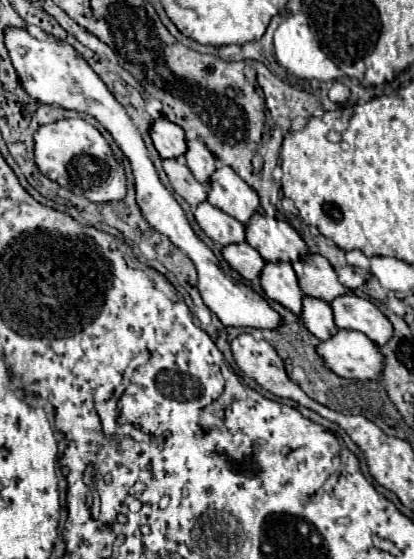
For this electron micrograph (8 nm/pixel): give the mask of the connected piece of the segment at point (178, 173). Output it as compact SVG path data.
M165 159L163 169L165 169L175 193L179 193L191 205L191 209L195 209L197 205L207 201L207 187L201 185L193 177L193 173L189 171L189 167L185 165L183 159Z

